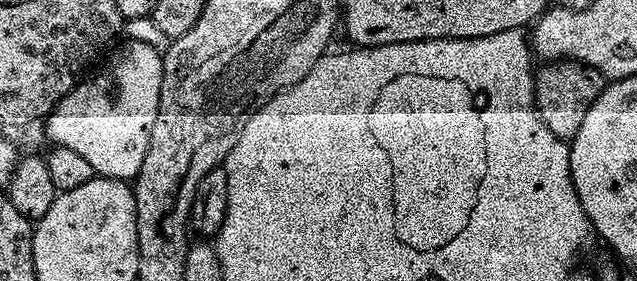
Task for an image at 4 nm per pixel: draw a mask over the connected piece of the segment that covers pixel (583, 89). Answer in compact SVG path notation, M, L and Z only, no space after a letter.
M548 61L544 68L534 75L536 88L536 108L542 121L559 139L571 141L578 129L582 129L582 120L590 113L590 105L598 101L606 86L605 76L593 67L575 61Z

